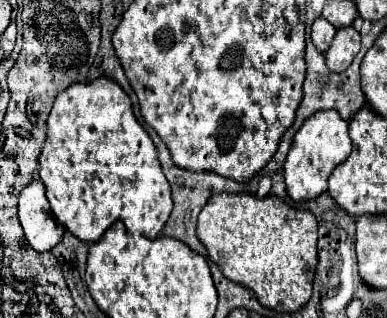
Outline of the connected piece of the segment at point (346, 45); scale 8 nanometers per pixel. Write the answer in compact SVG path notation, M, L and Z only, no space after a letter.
M353 27L337 29L331 47L327 49L327 67L335 73L347 69L361 49L361 35Z

